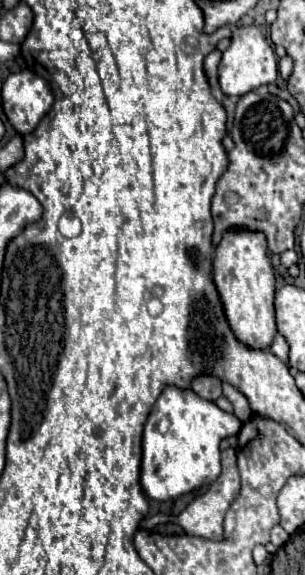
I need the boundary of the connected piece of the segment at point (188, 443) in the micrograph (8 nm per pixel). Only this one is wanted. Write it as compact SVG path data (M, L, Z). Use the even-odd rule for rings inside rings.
M167 387L161 393L161 397L157 399L157 403L153 405L153 411L151 411L151 415L145 423L145 431L143 431L143 459L141 459L141 489L143 489L143 493L153 501L163 503L163 501L177 499L193 489L211 485L221 473L221 441L229 435L237 435L241 425L243 423L235 415L221 411L215 403L201 399L191 389L181 391L177 387ZM161 419L169 419L167 433L159 431Z

